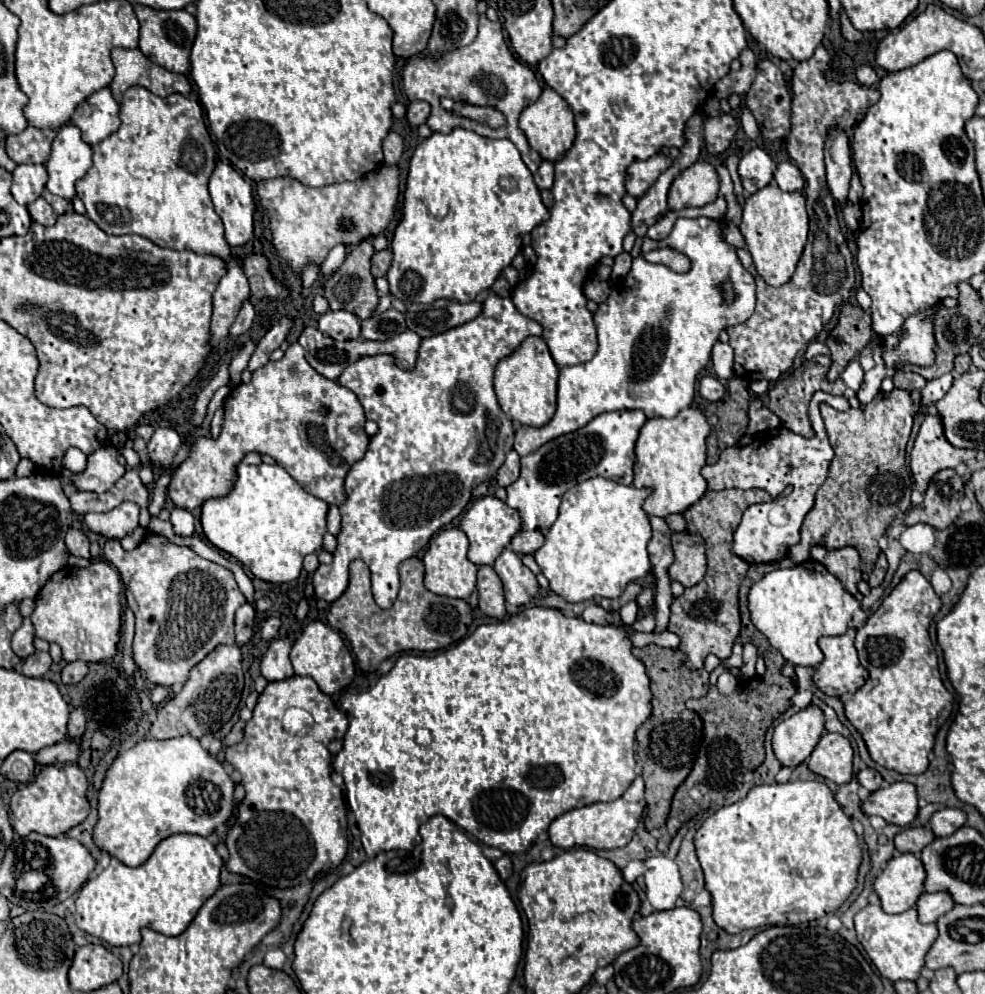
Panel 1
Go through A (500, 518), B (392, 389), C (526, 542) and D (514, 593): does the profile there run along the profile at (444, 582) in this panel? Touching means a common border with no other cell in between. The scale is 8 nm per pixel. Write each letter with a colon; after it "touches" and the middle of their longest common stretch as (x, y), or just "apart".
A: touches (468, 545)
B: touches (432, 536)
C: apart
D: apart

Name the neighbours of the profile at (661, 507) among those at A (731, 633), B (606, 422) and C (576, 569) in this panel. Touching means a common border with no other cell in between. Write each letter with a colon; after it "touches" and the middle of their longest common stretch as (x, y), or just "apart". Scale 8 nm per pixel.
A: touches (696, 502)
B: touches (634, 451)
C: touches (645, 499)

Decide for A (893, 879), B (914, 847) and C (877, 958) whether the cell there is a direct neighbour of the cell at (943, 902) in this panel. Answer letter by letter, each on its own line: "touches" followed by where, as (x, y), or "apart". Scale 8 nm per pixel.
A: touches (919, 897)
B: apart
C: touches (919, 919)

